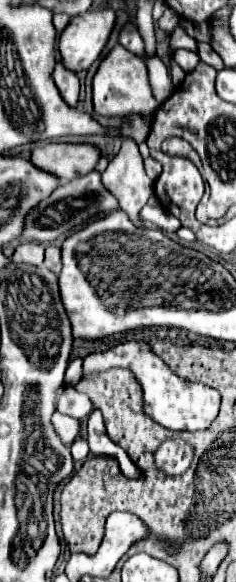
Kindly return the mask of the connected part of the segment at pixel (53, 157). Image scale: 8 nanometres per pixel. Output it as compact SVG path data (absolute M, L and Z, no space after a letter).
M47 143L43 147L33 149L33 163L45 171L53 171L53 175L61 175L61 179L69 181L81 177L95 169L101 151L89 143Z

